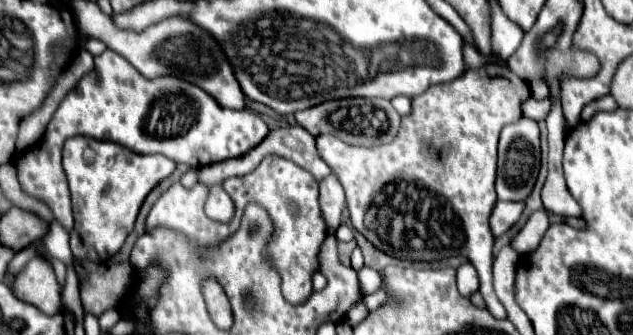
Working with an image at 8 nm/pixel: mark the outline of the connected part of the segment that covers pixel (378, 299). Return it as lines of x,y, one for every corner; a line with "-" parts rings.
385,285
377,291
377,293
371,293
371,295
365,295
363,297
363,303
369,311
373,311
375,307
381,307
383,303
387,303
387,293
385,293

